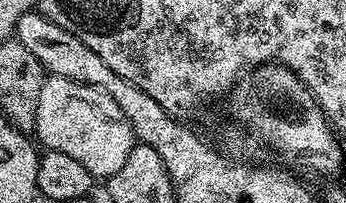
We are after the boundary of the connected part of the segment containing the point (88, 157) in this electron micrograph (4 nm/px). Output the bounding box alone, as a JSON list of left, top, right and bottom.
[34,75,137,177]

